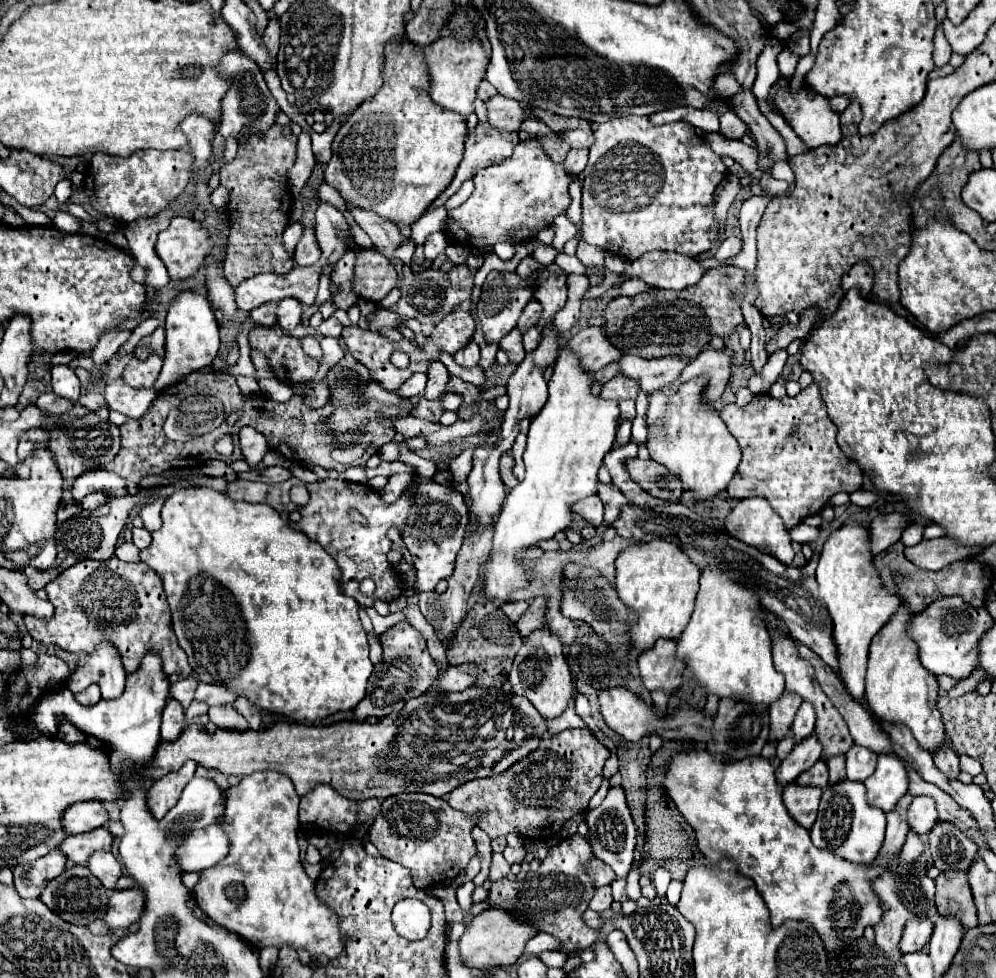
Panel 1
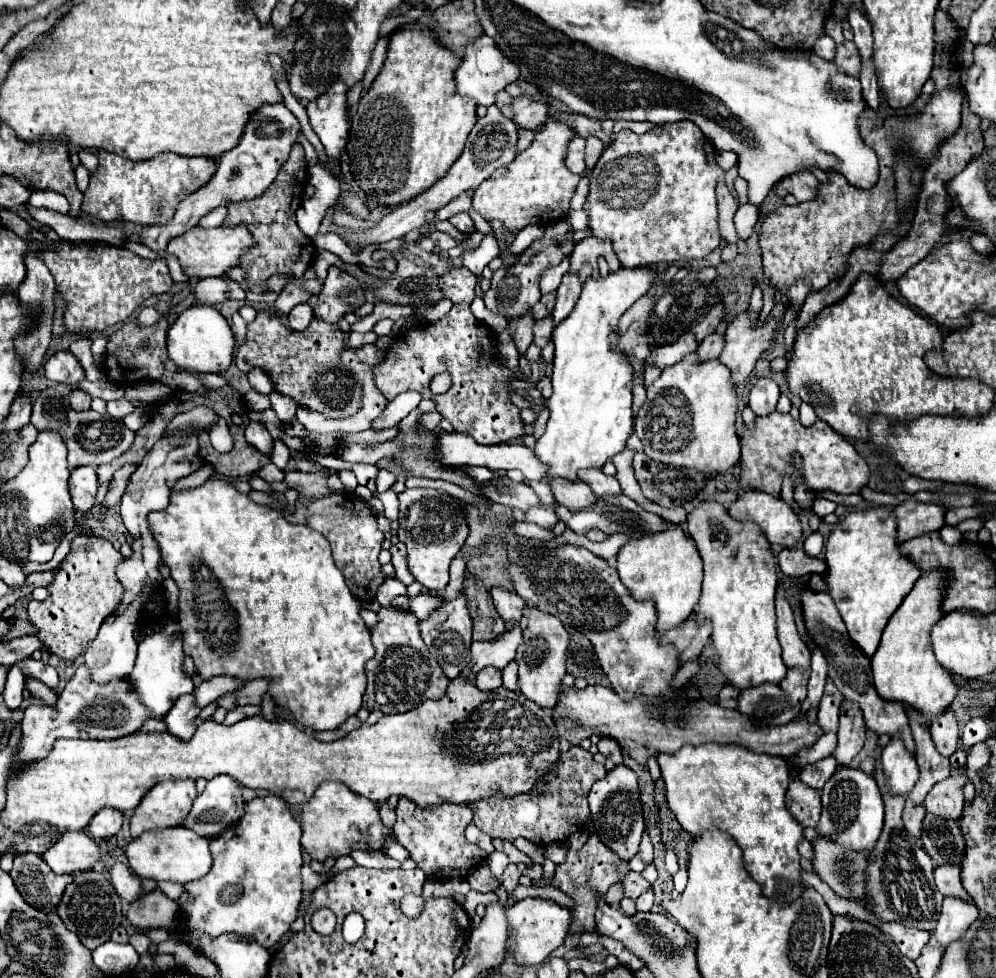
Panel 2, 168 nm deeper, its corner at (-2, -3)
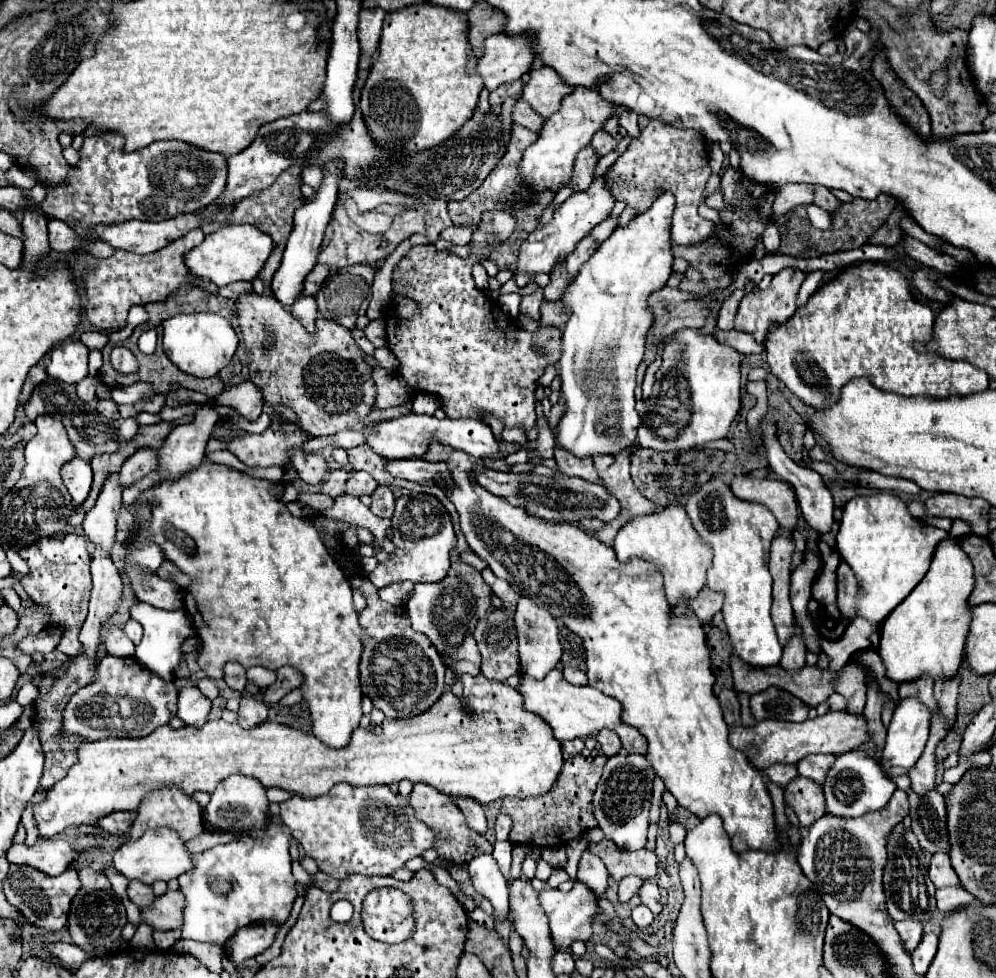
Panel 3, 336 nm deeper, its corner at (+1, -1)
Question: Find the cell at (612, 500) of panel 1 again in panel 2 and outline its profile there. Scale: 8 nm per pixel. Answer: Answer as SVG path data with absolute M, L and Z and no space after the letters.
M585 469L585 471L581 471L579 479L585 481L585 483L589 483L591 491L593 491L597 497L621 493L621 487L619 487L617 479L605 475L601 469Z

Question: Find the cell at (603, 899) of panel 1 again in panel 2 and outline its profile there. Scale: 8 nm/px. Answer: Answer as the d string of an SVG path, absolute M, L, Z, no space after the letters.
M617 883L617 885L613 885L607 893L605 893L605 901L609 903L609 905L619 905L621 903L621 899L625 897L625 891L623 891L623 887L621 887L621 883Z

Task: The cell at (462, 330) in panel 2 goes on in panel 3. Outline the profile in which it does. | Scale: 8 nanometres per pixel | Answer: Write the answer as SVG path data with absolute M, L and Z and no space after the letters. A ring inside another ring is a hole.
M488 211L482 215L482 223L476 229L470 245L472 255L460 259L450 255L448 251L438 251L434 245L416 245L412 247L400 263L394 267L392 281L402 291L396 299L394 307L386 314L387 346L398 359L398 377L406 383L408 389L416 393L432 393L440 399L440 407L448 419L476 419L484 421L482 415L496 417L504 421L504 429L520 427L524 433L534 429L536 411L534 411L534 391L536 383L544 373L544 367L558 361L560 349L560 329L540 329L538 333L522 331L516 321L506 317L496 301L486 297L476 289L474 279L470 275L472 265L480 257L488 257L488 253L498 245L498 241L506 241L514 231L514 215L506 211ZM494 233L498 241L492 247L480 249L486 235Z

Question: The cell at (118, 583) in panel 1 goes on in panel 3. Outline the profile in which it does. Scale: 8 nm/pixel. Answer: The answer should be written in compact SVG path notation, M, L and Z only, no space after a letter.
M62 535L38 541L38 545L30 549L22 549L20 555L28 567L30 575L22 577L20 583L24 591L32 597L32 601L42 607L50 615L50 623L56 623L62 629L62 639L58 643L58 651L70 657L82 653L82 643L78 639L78 631L86 619L88 599L90 599L90 549L86 547L86 537L80 535Z

